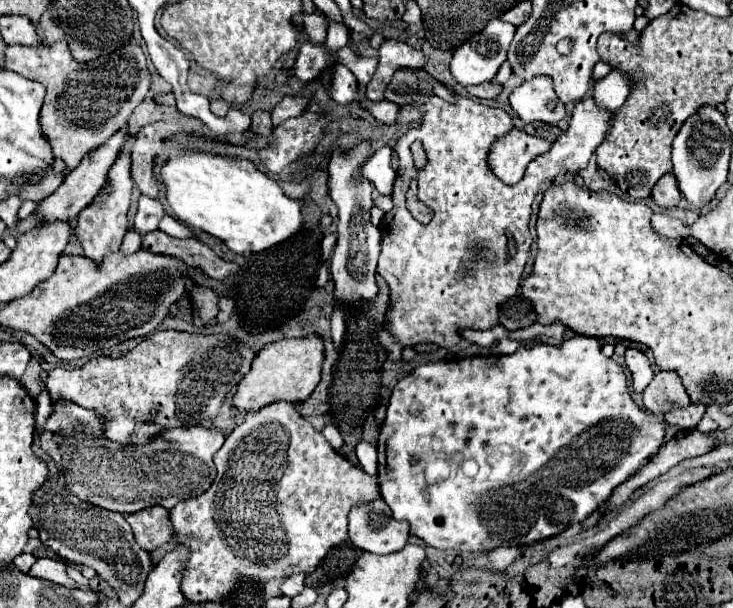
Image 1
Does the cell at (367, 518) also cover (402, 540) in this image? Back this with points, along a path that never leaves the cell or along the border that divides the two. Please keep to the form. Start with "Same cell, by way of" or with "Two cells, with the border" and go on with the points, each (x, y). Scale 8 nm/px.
Same cell, by way of (364, 533), (381, 536)

